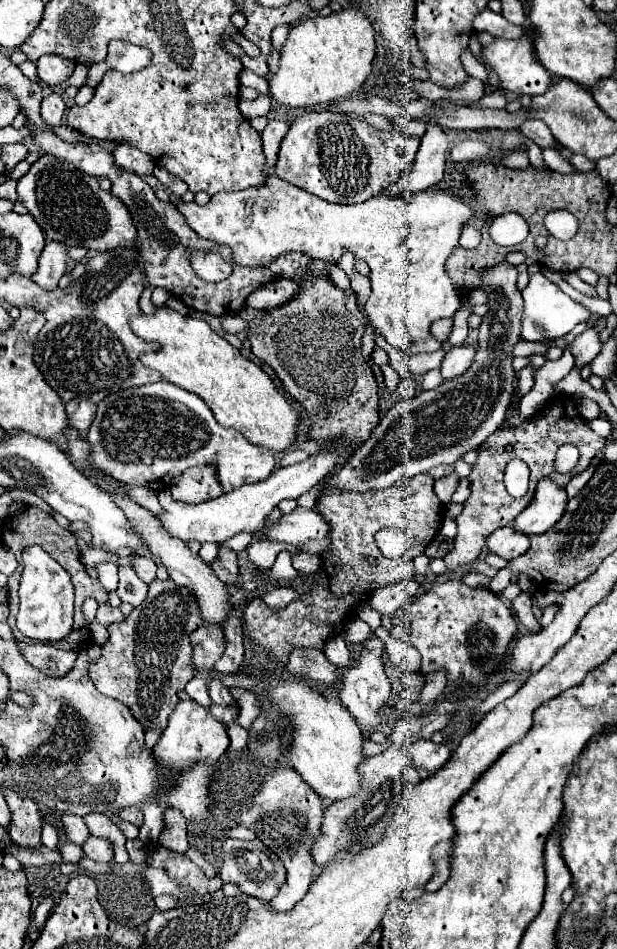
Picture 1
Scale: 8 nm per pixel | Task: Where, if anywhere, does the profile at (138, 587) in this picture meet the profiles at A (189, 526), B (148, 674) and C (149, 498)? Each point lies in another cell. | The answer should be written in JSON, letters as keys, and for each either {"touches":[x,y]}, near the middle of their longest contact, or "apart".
{"A":"apart","B":{"touches":[145,597]},"C":"apart"}

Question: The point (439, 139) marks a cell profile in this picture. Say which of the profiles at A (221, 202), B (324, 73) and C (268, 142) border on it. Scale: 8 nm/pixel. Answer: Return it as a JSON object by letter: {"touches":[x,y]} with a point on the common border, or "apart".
{"A":{"touches":[421,191]},"B":"apart","C":"apart"}

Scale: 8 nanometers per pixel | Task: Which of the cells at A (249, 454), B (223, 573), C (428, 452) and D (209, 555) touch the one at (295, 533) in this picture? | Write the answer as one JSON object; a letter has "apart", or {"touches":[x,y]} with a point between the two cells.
{"A":"apart","B":"apart","C":{"touches":[305,508]},"D":"apart"}

